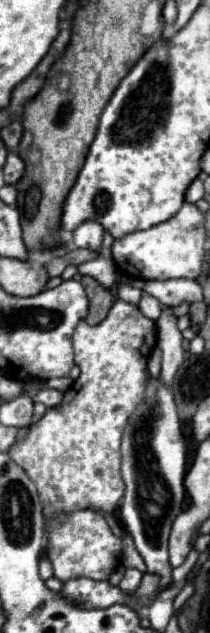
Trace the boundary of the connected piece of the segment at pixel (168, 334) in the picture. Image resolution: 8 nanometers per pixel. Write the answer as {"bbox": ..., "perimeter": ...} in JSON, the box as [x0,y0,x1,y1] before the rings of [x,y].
{"bbox":[157,307,185,387],"perimeter":[[[163,307],[163,315],[157,319],[157,347],[163,351],[159,379],[167,387],[171,387],[181,363],[185,361],[185,351],[181,331],[177,329],[177,317],[169,313],[169,307]]]}

